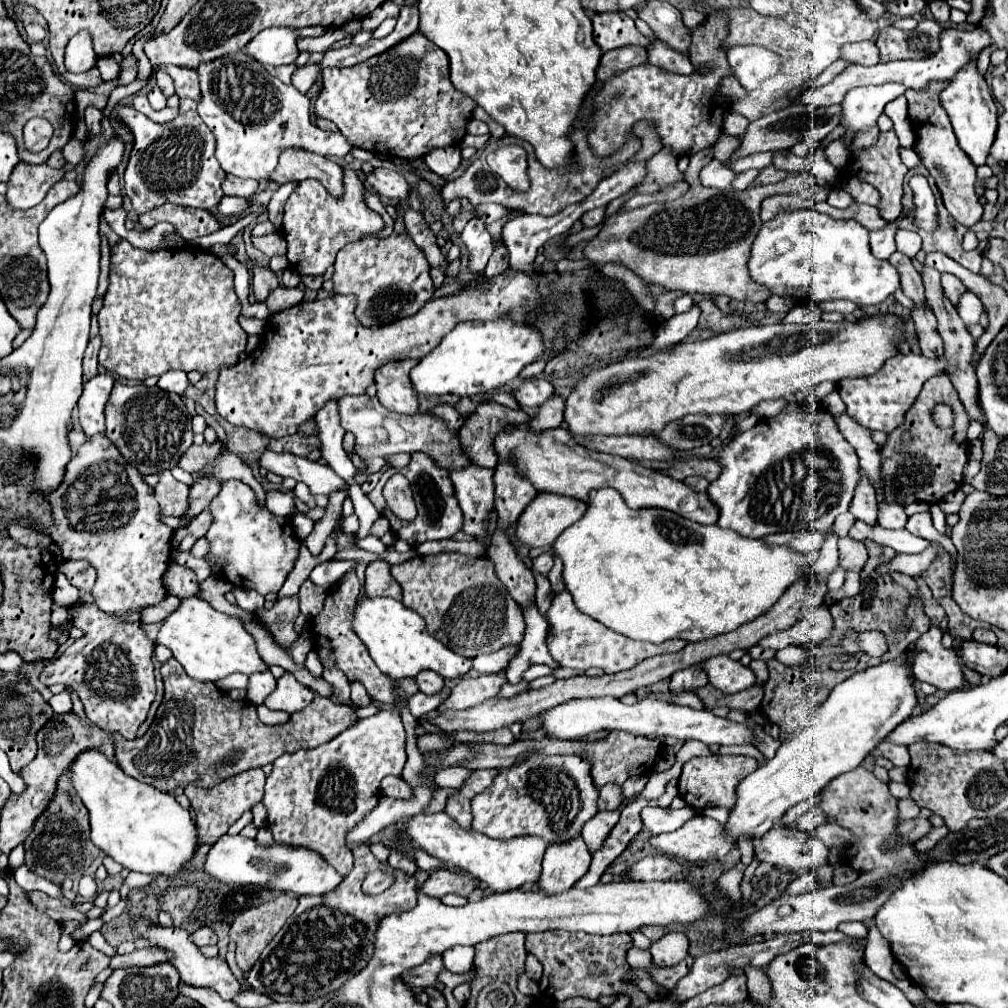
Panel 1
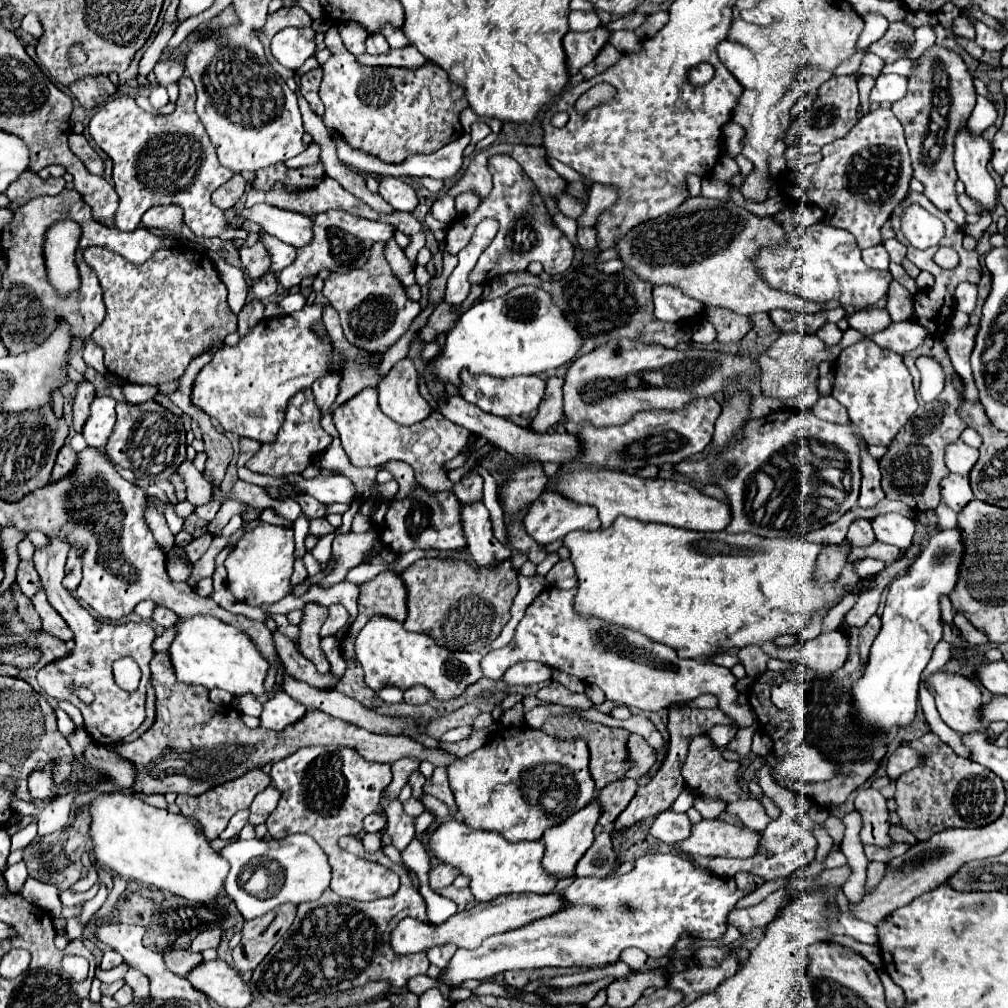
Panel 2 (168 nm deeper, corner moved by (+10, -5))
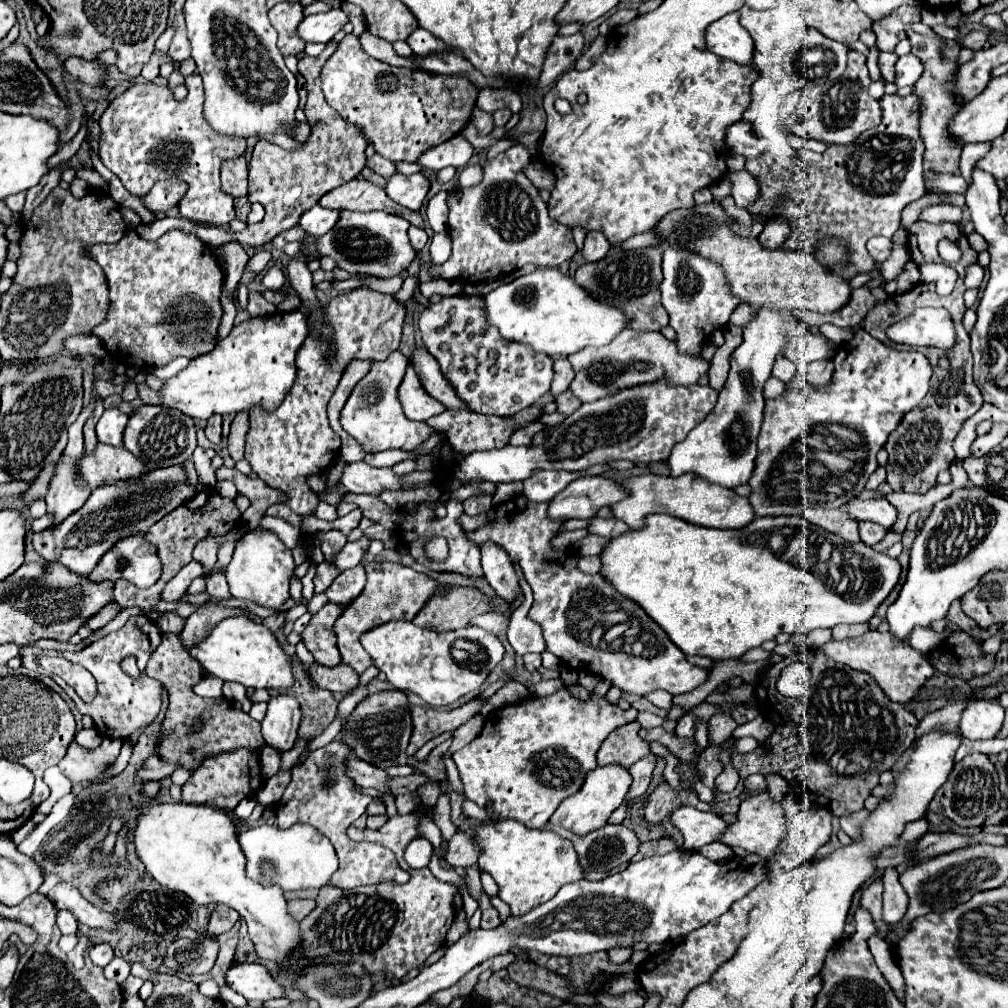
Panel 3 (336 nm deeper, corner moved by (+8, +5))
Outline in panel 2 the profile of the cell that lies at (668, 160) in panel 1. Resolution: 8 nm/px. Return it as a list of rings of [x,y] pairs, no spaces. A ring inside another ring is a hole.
[[[593,184],[591,194],[589,194],[589,204],[585,206],[583,216],[577,220],[577,226],[593,226],[597,216],[607,210],[613,202],[617,200],[617,192],[613,186],[603,186],[603,184]]]

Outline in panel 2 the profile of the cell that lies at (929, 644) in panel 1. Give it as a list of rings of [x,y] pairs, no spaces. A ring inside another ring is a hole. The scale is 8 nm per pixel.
[[[935,672],[929,678],[927,688],[935,696],[941,720],[949,728],[963,736],[987,730],[979,714],[983,708],[983,694],[969,678]]]

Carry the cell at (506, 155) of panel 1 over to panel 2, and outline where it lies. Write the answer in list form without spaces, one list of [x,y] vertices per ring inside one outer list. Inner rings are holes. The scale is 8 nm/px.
[[[507,156],[491,158],[491,174],[493,174],[493,190],[487,198],[481,200],[473,214],[459,216],[447,228],[445,252],[459,254],[465,248],[465,242],[471,238],[475,226],[483,218],[495,218],[499,222],[499,230],[489,248],[481,254],[477,266],[469,274],[471,284],[485,284],[497,276],[505,276],[511,272],[523,272],[531,262],[541,262],[543,270],[551,276],[563,274],[573,262],[573,244],[559,230],[553,230],[553,220],[545,208],[541,194],[537,192],[531,178],[523,172],[523,168]]]

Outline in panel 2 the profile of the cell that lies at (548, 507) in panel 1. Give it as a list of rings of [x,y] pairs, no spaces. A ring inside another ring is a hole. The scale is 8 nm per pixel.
[[[541,492],[539,498],[527,510],[523,524],[525,524],[527,534],[537,544],[551,544],[551,542],[555,542],[555,540],[559,540],[559,538],[563,538],[563,536],[567,536],[569,532],[575,532],[575,530],[599,530],[601,528],[595,506],[585,506],[585,504],[579,504],[579,502],[573,502],[565,496],[561,496],[559,492]]]

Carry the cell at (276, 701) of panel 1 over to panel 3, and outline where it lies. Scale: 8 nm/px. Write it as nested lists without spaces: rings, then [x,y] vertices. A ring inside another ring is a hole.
[[[277,694],[271,696],[267,702],[267,714],[261,722],[261,732],[267,744],[279,752],[285,752],[293,748],[297,740],[299,722],[303,718],[299,702],[289,694]]]

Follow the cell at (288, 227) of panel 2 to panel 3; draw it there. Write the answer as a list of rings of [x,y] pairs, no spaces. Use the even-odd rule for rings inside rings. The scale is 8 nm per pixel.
[[[313,206],[307,212],[301,214],[301,220],[297,222],[309,236],[323,236],[325,232],[329,232],[329,228],[335,226],[335,222],[339,220],[339,212],[337,210],[329,210],[329,208],[321,208],[321,206]]]

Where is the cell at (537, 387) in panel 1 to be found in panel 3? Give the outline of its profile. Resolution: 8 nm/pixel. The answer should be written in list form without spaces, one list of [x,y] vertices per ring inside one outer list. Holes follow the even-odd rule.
[[[445,296],[441,302],[431,304],[427,308],[419,322],[417,322],[423,342],[427,346],[427,352],[435,356],[435,360],[441,364],[441,372],[449,378],[449,382],[455,386],[459,398],[463,398],[471,412],[479,414],[493,414],[493,416],[513,416],[531,404],[535,404],[551,384],[553,376],[553,360],[545,354],[535,354],[525,344],[513,344],[503,340],[495,328],[489,328],[483,320],[483,298],[481,296]]]

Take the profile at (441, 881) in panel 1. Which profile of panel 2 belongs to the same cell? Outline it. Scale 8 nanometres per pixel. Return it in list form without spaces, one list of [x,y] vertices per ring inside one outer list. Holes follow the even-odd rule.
[[[439,862],[433,870],[431,870],[431,888],[433,890],[439,890],[439,888],[445,888],[449,884],[453,884],[453,880],[459,876],[461,872],[451,866],[451,864],[445,864],[445,862]]]

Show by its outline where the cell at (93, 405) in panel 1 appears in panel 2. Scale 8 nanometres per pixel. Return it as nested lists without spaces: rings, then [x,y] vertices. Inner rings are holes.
[[[97,396],[91,404],[91,416],[83,428],[83,438],[89,446],[101,448],[107,444],[115,424],[115,400],[109,396]]]

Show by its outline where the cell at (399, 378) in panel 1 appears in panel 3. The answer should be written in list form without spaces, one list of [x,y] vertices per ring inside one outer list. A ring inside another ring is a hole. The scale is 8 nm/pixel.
[[[413,364],[407,366],[403,382],[397,390],[397,398],[409,420],[429,420],[431,416],[445,412],[445,406],[423,390]]]

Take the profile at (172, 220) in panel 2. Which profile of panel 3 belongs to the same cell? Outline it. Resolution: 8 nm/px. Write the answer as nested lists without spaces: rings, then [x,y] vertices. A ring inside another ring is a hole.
[[[163,180],[157,182],[151,192],[143,198],[145,206],[151,212],[169,212],[171,208],[175,208],[181,200],[181,196],[185,196],[187,192],[187,184],[181,180]]]

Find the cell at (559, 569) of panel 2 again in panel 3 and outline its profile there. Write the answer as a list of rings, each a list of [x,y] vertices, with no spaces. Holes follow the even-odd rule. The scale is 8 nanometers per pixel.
[[[581,556],[579,558],[579,570],[587,572],[587,574],[595,574],[595,572],[599,572],[599,568],[601,568],[601,562],[597,556]]]

